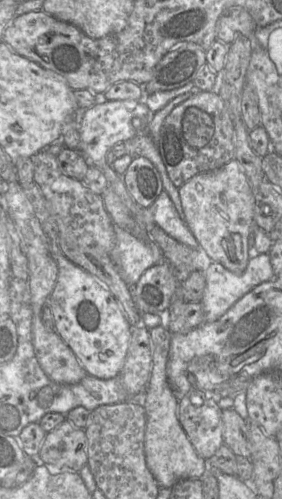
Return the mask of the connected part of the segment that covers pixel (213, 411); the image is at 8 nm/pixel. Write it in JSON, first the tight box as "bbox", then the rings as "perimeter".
{"bbox":[178,391,224,460],"perimeter":[[[213,391],[202,392],[204,393],[204,402],[201,406],[195,406],[191,403],[189,393],[179,397],[178,419],[196,453],[203,459],[208,460],[224,444],[222,409],[212,398]]]}

